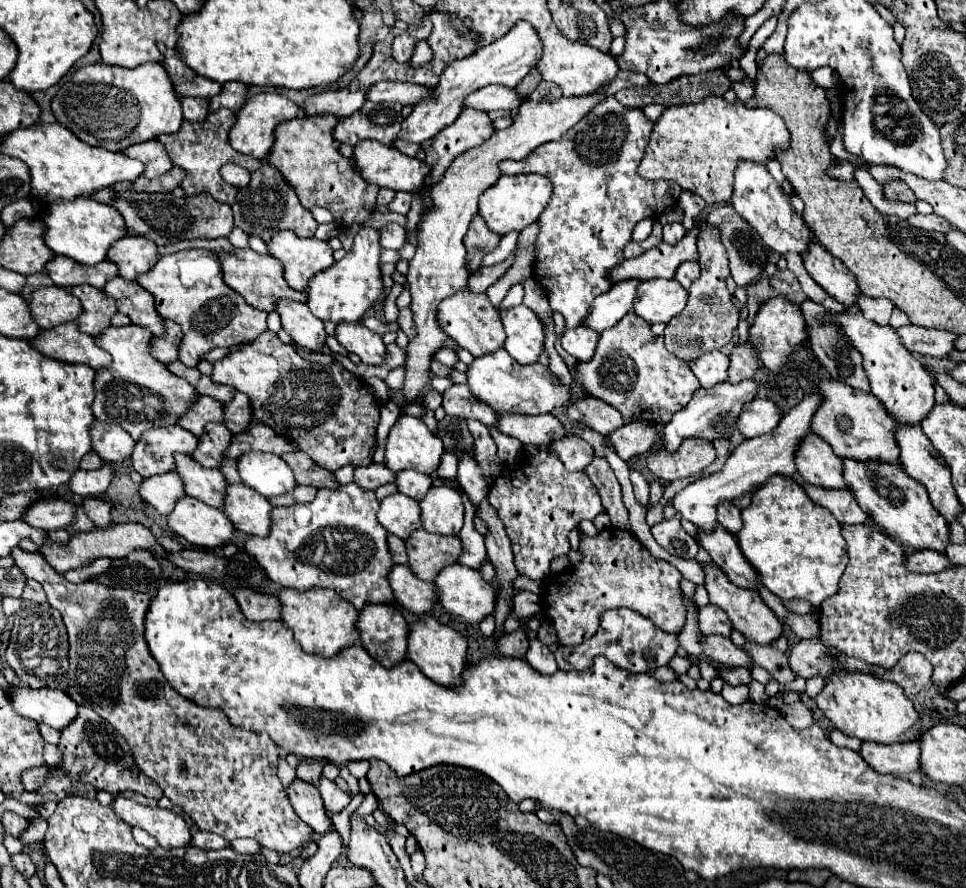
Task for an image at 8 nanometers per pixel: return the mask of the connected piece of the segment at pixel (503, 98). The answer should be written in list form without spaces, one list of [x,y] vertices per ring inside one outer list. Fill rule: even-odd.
[[[485,86],[483,90],[475,90],[465,96],[463,108],[477,108],[483,112],[491,110],[513,110],[521,106],[523,98],[517,96],[515,90],[505,90],[505,86]]]

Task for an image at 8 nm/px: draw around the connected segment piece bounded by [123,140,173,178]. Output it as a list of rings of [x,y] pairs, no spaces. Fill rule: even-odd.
[[[149,140],[137,146],[129,146],[129,150],[123,152],[129,158],[137,158],[145,164],[145,176],[147,178],[161,178],[163,174],[167,174],[173,168],[173,162],[169,160],[169,154],[165,150],[165,146],[161,146],[161,142],[157,140]]]

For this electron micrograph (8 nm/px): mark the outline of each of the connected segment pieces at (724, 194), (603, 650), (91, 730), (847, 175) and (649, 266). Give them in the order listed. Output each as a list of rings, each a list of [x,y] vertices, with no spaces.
[[[707,98],[699,104],[671,106],[655,122],[651,142],[645,150],[645,158],[639,166],[639,174],[649,180],[675,180],[683,190],[699,194],[707,204],[725,204],[733,196],[733,176],[741,160],[749,160],[765,166],[769,160],[777,158],[777,150],[785,152],[791,146],[791,134],[773,110],[769,108],[749,108],[743,102],[727,102],[725,98]]]
[[[617,608],[617,610],[607,610],[601,616],[601,624],[593,638],[585,640],[579,646],[559,646],[555,652],[555,660],[561,670],[583,672],[583,670],[589,670],[593,666],[593,658],[601,654],[609,658],[615,666],[627,668],[633,674],[641,674],[641,672],[653,672],[655,668],[665,666],[675,654],[677,646],[679,646],[677,636],[659,630],[653,622],[649,622],[647,618],[643,618],[641,614],[633,610]]]
[[[79,706],[77,718],[61,730],[59,750],[63,756],[59,766],[49,766],[49,764],[35,766],[35,768],[29,768],[21,774],[21,782],[23,782],[25,790],[33,792],[33,790],[41,788],[41,784],[51,776],[53,768],[59,768],[75,782],[93,784],[95,790],[107,790],[111,794],[133,790],[133,792],[139,792],[147,798],[155,798],[155,800],[163,798],[163,790],[137,768],[127,740],[109,722],[105,722],[97,712],[93,712],[89,706]]]
[[[841,160],[839,164],[835,164],[835,166],[829,168],[829,174],[833,174],[833,176],[839,178],[839,180],[853,180],[853,170],[855,170],[853,164]]]
[[[693,226],[677,244],[661,242],[633,260],[623,260],[621,266],[615,266],[613,270],[613,282],[621,282],[627,278],[673,278],[679,264],[687,260],[697,260],[697,240],[699,228]]]

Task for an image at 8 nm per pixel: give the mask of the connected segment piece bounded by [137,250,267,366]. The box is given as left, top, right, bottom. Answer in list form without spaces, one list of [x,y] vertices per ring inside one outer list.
[[[181,250],[159,258],[153,270],[141,274],[137,282],[155,298],[157,312],[183,328],[181,362],[197,366],[199,356],[217,346],[253,342],[267,330],[267,312],[251,308],[241,294],[223,282],[221,260],[209,250]]]

